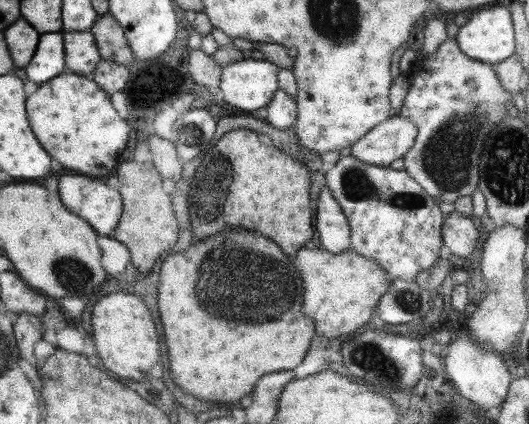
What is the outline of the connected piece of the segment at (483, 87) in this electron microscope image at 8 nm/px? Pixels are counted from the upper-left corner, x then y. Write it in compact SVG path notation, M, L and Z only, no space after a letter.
M447 38L440 42L435 48L433 54L429 54L427 58L420 58L417 64L407 70L407 75L409 78L409 88L403 99L403 104L400 107L400 111L397 112L399 116L403 116L405 120L408 120L416 128L416 138L413 141L411 147L402 156L403 160L403 170L416 181L418 185L424 192L429 194L429 196L434 197L441 203L455 203L455 200L461 198L461 196L470 196L475 190L476 184L479 182L479 164L480 164L480 154L484 150L485 139L488 138L487 134L493 130L493 126L497 126L503 118L508 116L507 106L511 104L511 94L504 88L501 84L500 78L496 75L494 67L489 64L483 64L480 61L472 60L471 57L465 56L464 53L460 52L459 45L456 40Z

